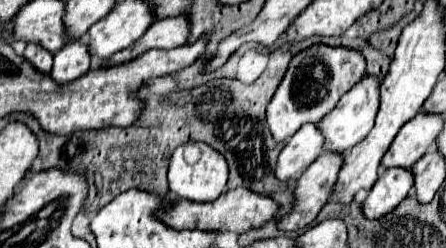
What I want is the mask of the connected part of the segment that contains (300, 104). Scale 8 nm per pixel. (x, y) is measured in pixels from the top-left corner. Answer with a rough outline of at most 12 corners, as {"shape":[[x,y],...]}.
{"shape":[[300,50],[266,110],[284,142],[364,76],[360,50]]}

